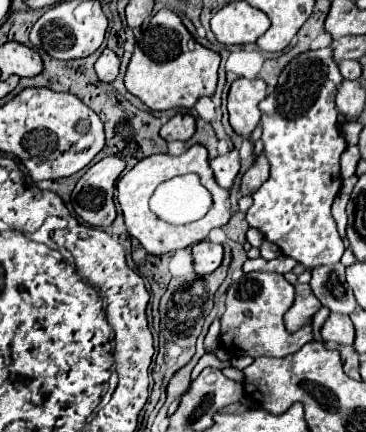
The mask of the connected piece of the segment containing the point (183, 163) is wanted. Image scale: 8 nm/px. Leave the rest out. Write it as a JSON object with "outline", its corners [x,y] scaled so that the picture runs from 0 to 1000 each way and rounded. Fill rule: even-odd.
{"outline":[[[525,336],[508,354],[475,363],[475,359],[459,359],[459,354],[443,354],[443,359],[410,359],[410,363],[393,363],[383,377],[372,377],[328,419],[322,419],[322,470],[328,470],[328,484],[333,484],[333,498],[339,498],[339,516],[344,516],[344,535],[355,549],[377,553],[383,567],[393,572],[399,586],[410,590],[448,590],[448,586],[464,586],[464,581],[486,581],[486,576],[503,576],[514,567],[530,567],[530,563],[546,563],[563,553],[568,535],[585,530],[585,525],[607,525],[623,516],[628,507],[628,488],[623,488],[623,447],[590,424],[585,414],[585,400],[574,391],[574,377],[568,377],[568,350],[563,340],[552,336]],[[503,400],[541,400],[546,414],[552,414],[552,428],[568,433],[568,442],[579,447],[579,461],[585,461],[585,475],[579,484],[563,493],[557,507],[541,507],[519,521],[503,521],[503,525],[475,525],[475,521],[459,521],[448,512],[432,512],[410,484],[404,484],[404,461],[415,451],[415,442],[426,438],[432,424],[464,414],[464,410],[481,410],[481,405],[503,405]]]}

